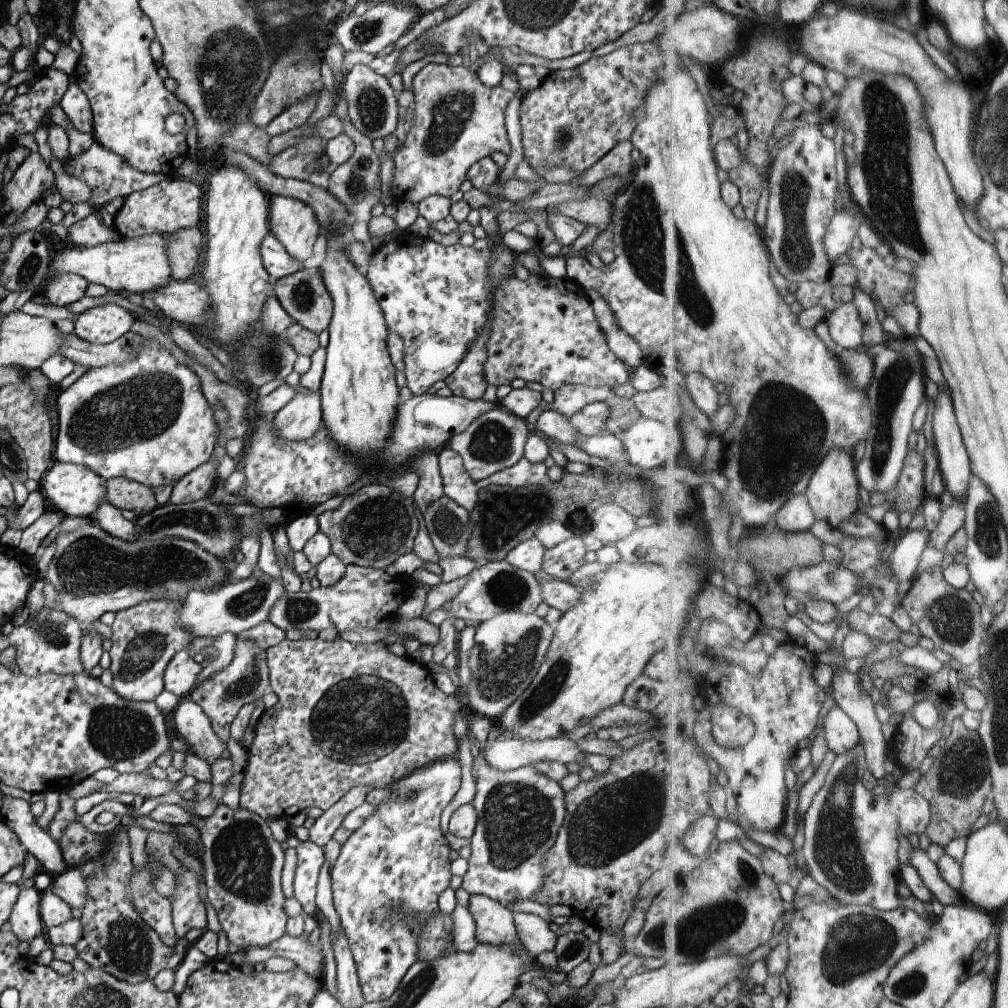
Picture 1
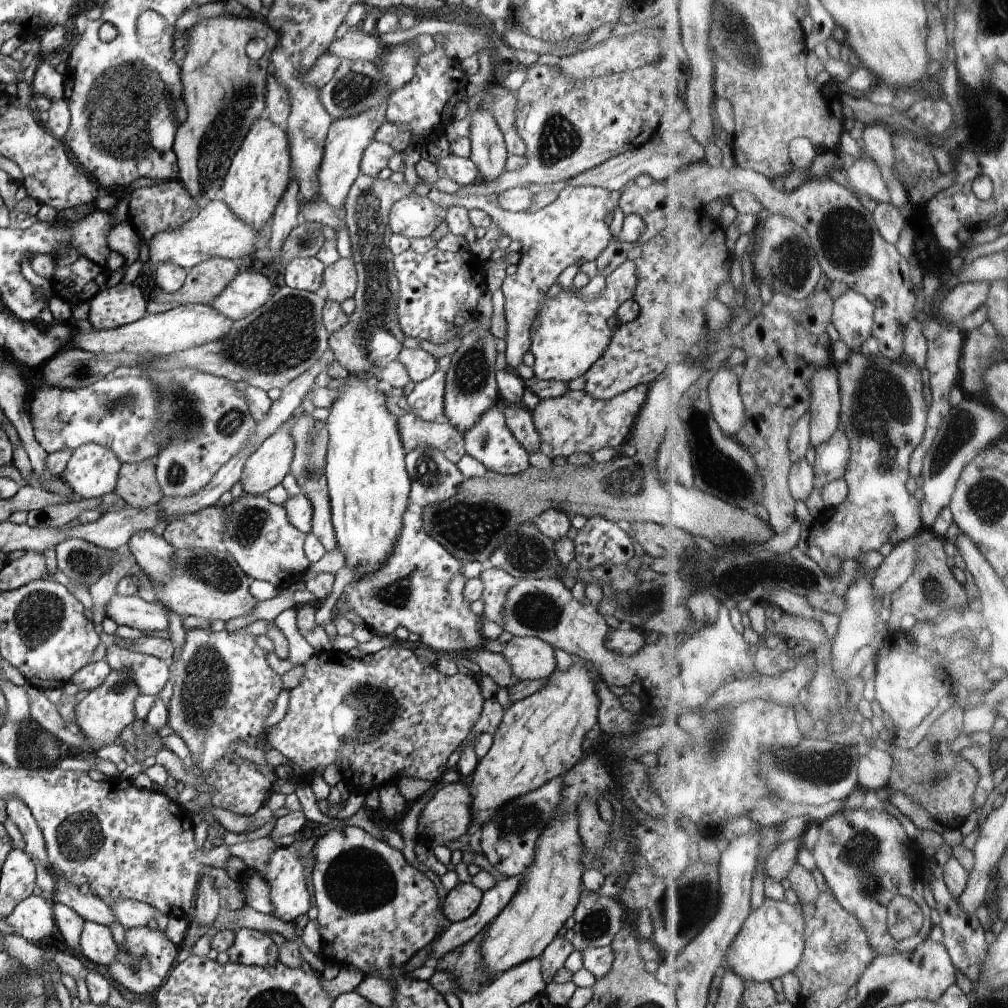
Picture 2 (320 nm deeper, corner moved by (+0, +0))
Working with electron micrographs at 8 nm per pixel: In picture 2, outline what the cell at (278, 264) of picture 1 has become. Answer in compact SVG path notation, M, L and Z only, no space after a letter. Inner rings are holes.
M315 256L293 258L284 264L280 283L293 289L315 293L323 284L325 267Z

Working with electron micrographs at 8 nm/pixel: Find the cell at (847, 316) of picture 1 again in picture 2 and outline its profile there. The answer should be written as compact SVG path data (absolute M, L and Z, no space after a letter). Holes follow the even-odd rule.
M854 288L837 299L834 324L854 351L860 351L864 342L876 333L877 310L876 302Z

